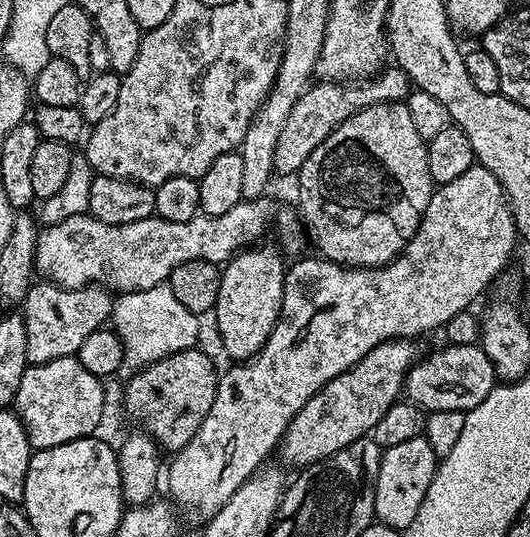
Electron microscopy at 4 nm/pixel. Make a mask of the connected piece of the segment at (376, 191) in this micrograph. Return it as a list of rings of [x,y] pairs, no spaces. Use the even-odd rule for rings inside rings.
[[[397,100],[396,102],[380,102],[376,106],[368,106],[356,114],[352,114],[352,118],[340,122],[340,126],[336,126],[336,130],[332,130],[332,134],[328,134],[328,138],[324,138],[324,142],[320,142],[320,146],[316,146],[316,150],[312,150],[312,154],[308,154],[304,166],[296,173],[299,212],[297,212],[297,215],[304,225],[304,232],[310,235],[311,242],[322,251],[319,253],[325,259],[337,264],[345,264],[351,268],[378,268],[381,264],[388,264],[400,255],[406,243],[416,234],[424,210],[428,210],[430,197],[436,191],[435,182],[428,170],[426,145],[427,141],[420,138],[420,133],[416,131],[416,126],[412,123],[412,114],[408,114],[408,106],[405,102]]]

